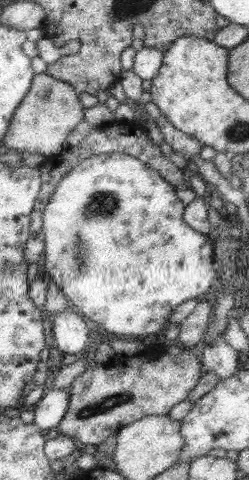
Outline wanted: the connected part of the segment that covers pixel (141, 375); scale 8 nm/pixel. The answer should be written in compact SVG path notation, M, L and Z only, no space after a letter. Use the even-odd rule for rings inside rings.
M187 349L187 352L178 355L165 353L160 357L119 356L114 355L107 363L93 363L87 361L87 369L81 371L68 387L70 390L70 403L67 405L66 413L58 424L59 434L77 439L81 444L102 447L102 442L109 435L117 435L117 432L141 419L150 415L166 415L169 410L180 401L189 396L195 384L200 381L202 362L196 349Z

